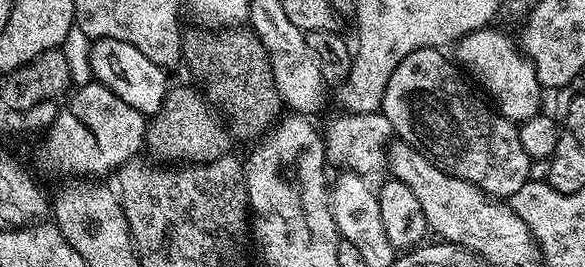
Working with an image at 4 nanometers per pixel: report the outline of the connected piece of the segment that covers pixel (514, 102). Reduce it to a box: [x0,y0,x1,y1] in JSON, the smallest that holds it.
[456,29,544,124]

